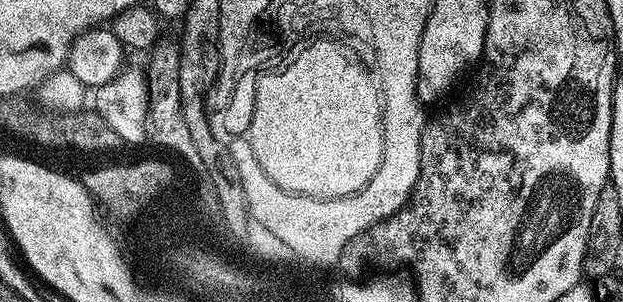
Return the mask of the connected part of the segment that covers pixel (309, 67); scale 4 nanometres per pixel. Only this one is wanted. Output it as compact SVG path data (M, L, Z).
M318 40L315 46L298 55L298 60L290 63L282 75L262 79L262 87L258 87L258 111L252 112L248 140L266 175L286 192L317 199L354 195L376 173L384 149L384 137L379 136L378 98L370 87L370 77L354 67L339 47L322 45Z

